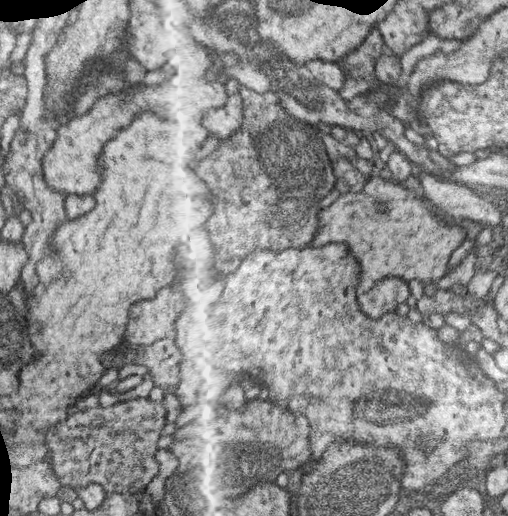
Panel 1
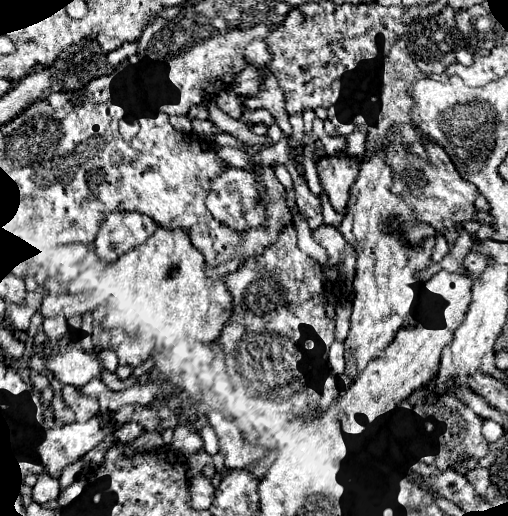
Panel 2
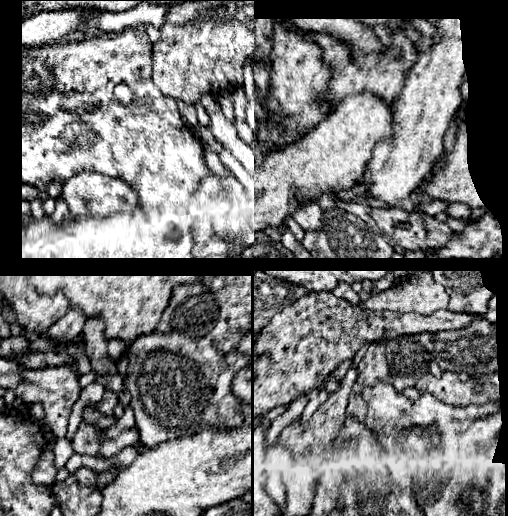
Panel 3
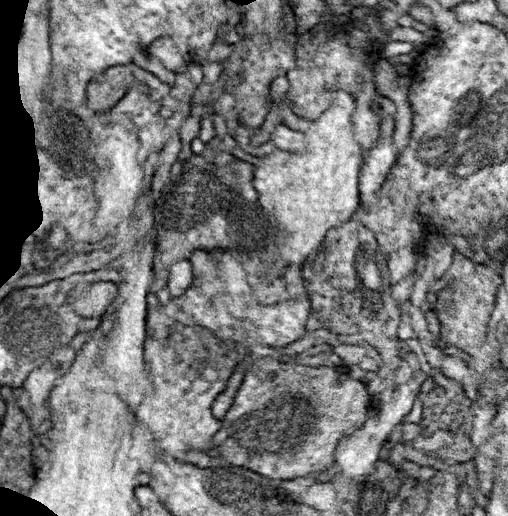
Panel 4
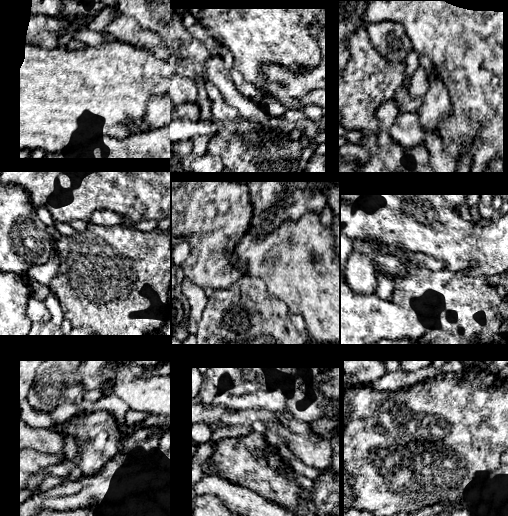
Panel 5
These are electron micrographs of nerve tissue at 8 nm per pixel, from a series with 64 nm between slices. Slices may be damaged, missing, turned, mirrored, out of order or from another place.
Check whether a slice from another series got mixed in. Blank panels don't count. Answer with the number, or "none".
none

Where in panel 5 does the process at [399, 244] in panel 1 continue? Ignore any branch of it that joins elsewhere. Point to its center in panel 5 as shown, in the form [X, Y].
[300, 264]

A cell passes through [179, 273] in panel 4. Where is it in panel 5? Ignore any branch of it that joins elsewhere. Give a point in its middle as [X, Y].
[207, 166]

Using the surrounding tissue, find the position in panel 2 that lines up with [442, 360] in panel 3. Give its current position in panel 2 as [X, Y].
[463, 42]

